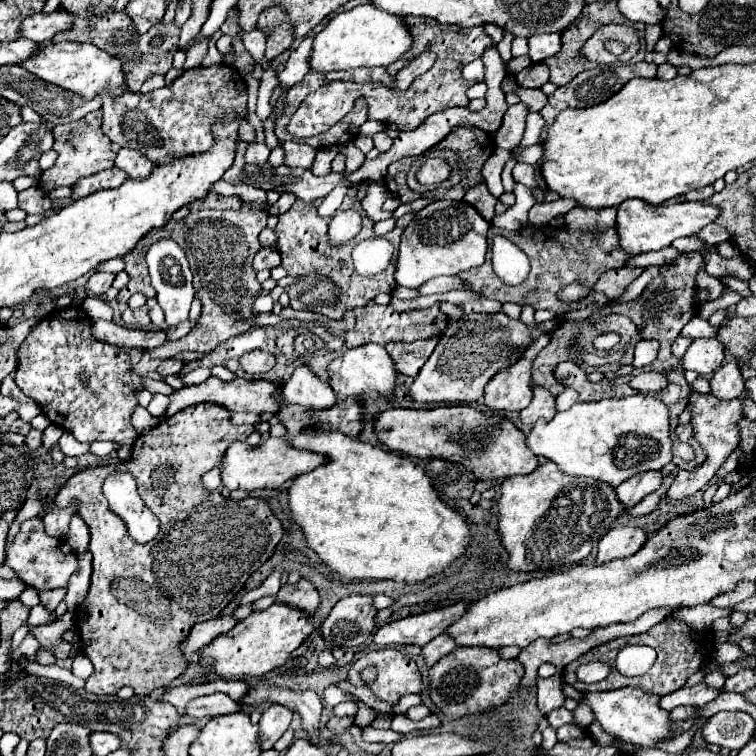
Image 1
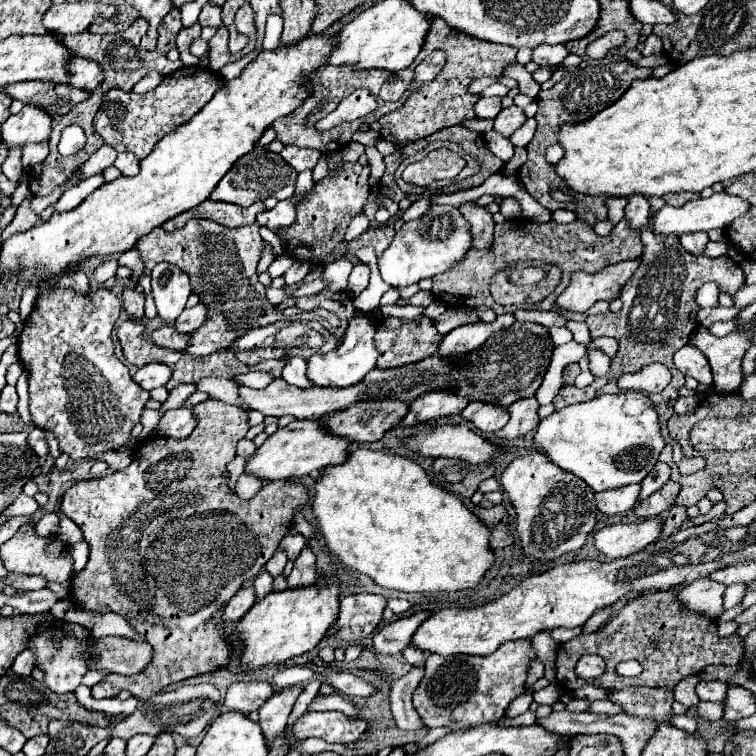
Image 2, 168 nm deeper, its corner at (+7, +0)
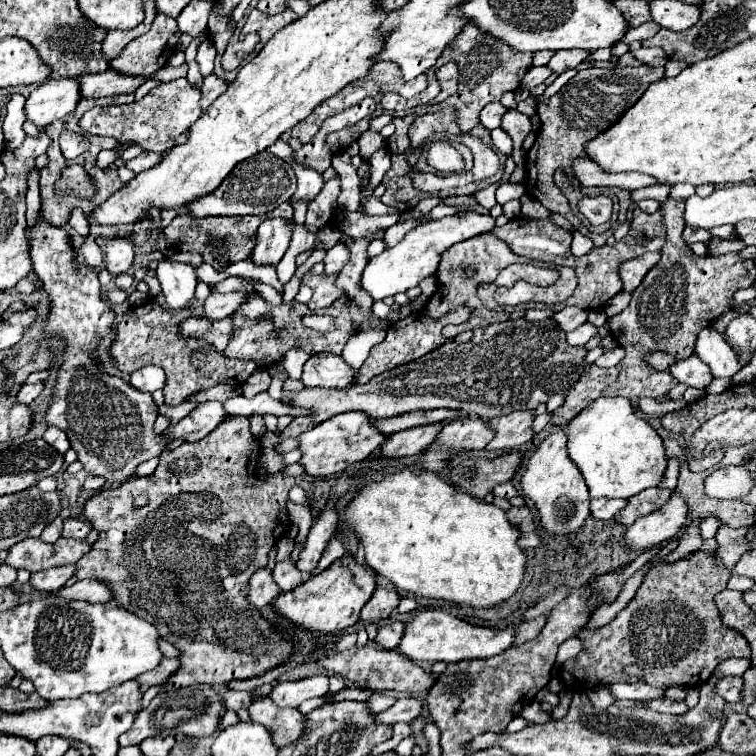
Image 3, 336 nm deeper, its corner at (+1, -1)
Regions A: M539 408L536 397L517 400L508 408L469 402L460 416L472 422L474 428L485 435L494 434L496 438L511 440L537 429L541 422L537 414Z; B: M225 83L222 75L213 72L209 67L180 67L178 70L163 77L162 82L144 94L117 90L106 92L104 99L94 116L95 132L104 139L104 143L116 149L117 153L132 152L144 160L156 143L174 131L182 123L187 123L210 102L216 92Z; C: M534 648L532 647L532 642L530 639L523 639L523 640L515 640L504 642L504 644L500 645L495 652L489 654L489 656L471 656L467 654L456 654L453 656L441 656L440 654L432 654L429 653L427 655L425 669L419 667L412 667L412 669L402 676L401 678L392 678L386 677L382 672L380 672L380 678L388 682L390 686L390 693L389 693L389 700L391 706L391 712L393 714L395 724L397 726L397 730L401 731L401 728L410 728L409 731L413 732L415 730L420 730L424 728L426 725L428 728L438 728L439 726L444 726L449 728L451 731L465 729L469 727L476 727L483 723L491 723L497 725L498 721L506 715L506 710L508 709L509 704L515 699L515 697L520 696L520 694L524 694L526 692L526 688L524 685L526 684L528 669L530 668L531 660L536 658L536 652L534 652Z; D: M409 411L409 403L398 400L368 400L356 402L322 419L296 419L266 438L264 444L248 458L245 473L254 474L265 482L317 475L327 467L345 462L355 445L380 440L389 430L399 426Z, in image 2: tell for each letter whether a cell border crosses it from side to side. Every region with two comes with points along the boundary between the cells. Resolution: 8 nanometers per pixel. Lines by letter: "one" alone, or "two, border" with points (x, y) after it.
A: two, border (504, 409), (508, 414), (507, 421), (501, 428), (492, 433)
B: one
C: two, border (424, 669), (412, 693), (413, 708), (424, 724)
D: two, border (322, 419), (329, 431), (335, 435), (347, 438), (354, 445)

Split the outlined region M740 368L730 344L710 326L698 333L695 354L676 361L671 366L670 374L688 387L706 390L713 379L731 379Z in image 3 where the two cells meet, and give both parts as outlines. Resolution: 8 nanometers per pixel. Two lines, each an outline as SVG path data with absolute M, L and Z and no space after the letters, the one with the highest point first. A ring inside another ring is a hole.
M712 326L698 333L695 354L710 366L715 378L731 379L741 368L730 344Z
M696 354L690 355L683 361L676 361L671 366L670 374L679 383L696 389L706 390L706 387L715 379L710 366L703 359L697 357Z

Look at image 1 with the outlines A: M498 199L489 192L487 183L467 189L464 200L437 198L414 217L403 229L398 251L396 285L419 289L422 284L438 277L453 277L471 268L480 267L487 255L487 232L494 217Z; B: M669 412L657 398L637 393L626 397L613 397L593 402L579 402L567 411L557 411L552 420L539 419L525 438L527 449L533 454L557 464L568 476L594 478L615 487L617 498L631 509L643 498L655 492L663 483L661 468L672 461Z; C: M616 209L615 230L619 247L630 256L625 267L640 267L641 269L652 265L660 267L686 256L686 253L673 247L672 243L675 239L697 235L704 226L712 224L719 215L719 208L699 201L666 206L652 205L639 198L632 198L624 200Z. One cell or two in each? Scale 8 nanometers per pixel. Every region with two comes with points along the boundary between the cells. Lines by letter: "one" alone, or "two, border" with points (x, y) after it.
A: two, border (463, 200), (467, 201), (489, 221)
B: two, border (660, 470), (638, 471), (615, 487)
C: two, border (671, 245), (665, 245), (660, 249), (643, 251), (630, 256)

